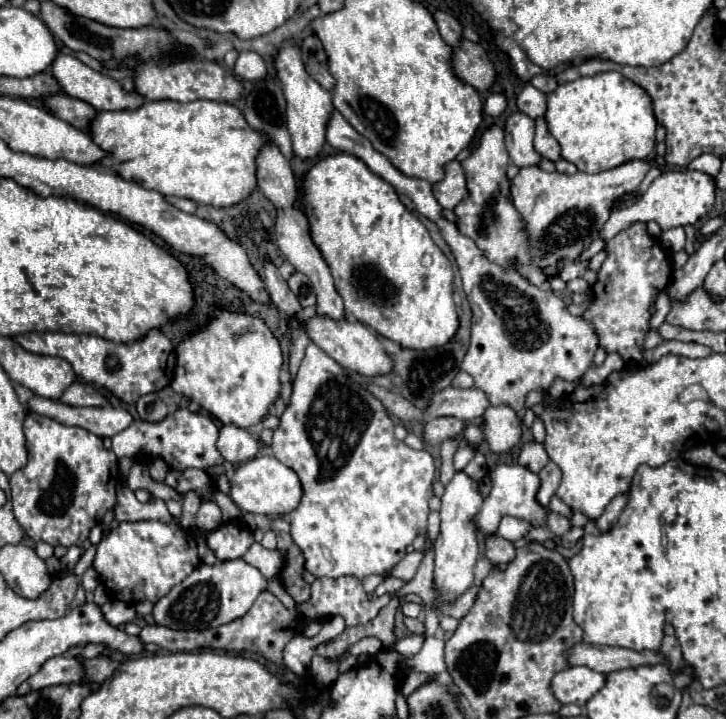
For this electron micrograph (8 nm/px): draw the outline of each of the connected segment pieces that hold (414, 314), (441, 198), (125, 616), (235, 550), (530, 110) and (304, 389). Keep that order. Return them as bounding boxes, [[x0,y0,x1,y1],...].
[[301,153,459,351],[433,161,467,209],[101,599,137,627],[207,523,253,559],[517,83,547,119],[271,343,435,579]]

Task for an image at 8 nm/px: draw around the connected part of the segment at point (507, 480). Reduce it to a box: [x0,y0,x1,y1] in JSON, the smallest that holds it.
[473,465,547,535]

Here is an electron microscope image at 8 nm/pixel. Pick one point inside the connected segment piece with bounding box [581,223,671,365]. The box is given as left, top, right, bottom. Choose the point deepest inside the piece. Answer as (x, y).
(637, 268)

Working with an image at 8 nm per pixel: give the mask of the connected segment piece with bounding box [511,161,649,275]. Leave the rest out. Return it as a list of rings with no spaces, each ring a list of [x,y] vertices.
[[[629,161],[619,169],[607,173],[547,173],[541,167],[523,167],[511,185],[511,197],[523,219],[527,221],[527,233],[531,243],[533,265],[545,269],[549,275],[555,273],[559,259],[577,259],[581,251],[599,237],[599,229],[611,213],[611,205],[617,197],[639,187],[649,171],[647,161]]]

